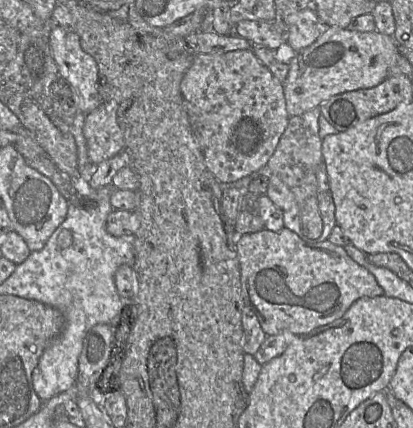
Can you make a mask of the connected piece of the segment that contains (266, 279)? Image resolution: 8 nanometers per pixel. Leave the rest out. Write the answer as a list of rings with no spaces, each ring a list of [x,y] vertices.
[[[264,228],[237,236],[235,246],[245,306],[254,310],[267,336],[282,331],[305,335],[341,318],[356,300],[384,295],[375,277],[349,257],[343,247],[328,239],[310,244],[288,228],[280,231]]]

